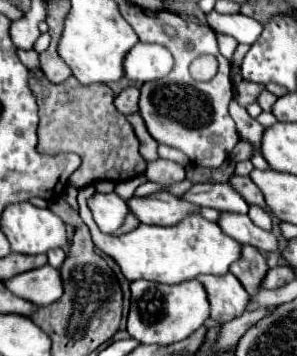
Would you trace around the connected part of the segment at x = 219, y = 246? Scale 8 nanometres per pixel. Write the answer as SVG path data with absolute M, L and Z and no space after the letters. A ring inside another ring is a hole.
M94 184L79 189L77 201L80 217L91 229L93 243L117 261L117 265L129 281L147 279L165 285L177 285L183 281L197 279L199 275L225 275L231 263L235 263L241 257L241 243L225 235L217 223L211 223L201 215L187 217L185 221L173 227L153 227L141 223L137 229L125 235L103 235L97 229L87 206L87 200L95 193Z

